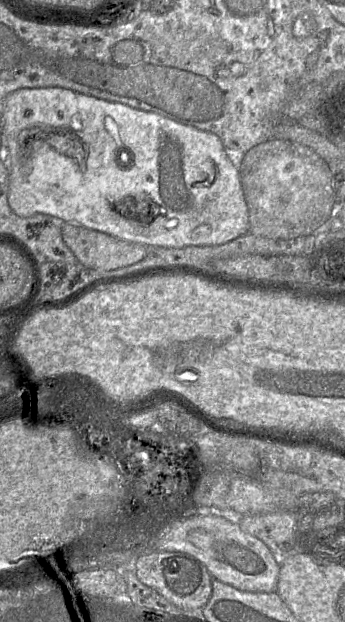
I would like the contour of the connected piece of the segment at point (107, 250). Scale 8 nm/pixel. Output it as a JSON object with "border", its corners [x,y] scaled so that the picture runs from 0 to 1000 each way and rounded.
{"border":[[[188,359],[177,375],[229,423],[252,431],[336,434],[400,423],[429,407],[426,394],[377,391],[223,360]]]}

